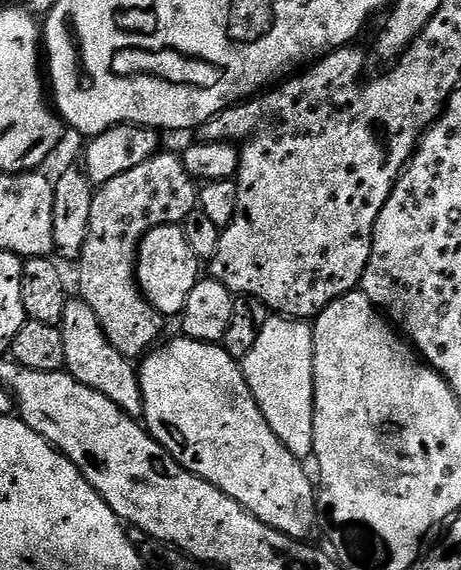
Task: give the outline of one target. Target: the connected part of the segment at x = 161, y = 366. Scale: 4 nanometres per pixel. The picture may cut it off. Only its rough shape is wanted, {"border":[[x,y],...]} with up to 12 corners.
{"border":[[222,345],[138,367],[142,421],[186,470],[290,538],[306,465]]}

